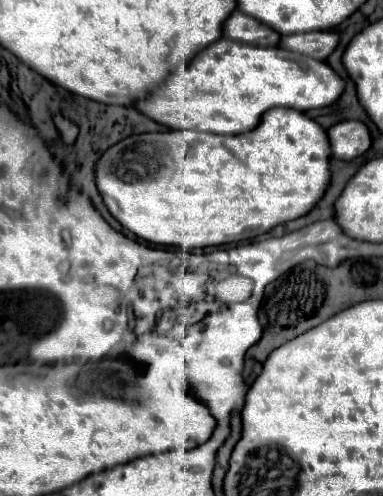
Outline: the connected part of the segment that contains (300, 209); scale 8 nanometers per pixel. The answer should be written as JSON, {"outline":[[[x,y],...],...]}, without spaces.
{"outline":[[[280,107],[280,109],[270,109],[268,113],[264,113],[262,123],[254,131],[240,133],[240,135],[214,135],[214,133],[200,133],[200,131],[166,131],[166,133],[132,135],[124,141],[116,143],[114,147],[110,147],[100,157],[100,161],[96,165],[96,185],[98,185],[98,191],[100,191],[108,211],[140,239],[158,243],[158,245],[178,245],[182,249],[196,249],[196,247],[202,249],[202,247],[216,247],[216,245],[224,245],[224,243],[238,243],[238,241],[254,239],[258,235],[268,233],[276,225],[284,225],[288,221],[308,215],[318,205],[318,201],[324,197],[324,193],[332,181],[330,157],[332,157],[332,153],[330,153],[330,139],[328,139],[326,129],[300,111]]]}

